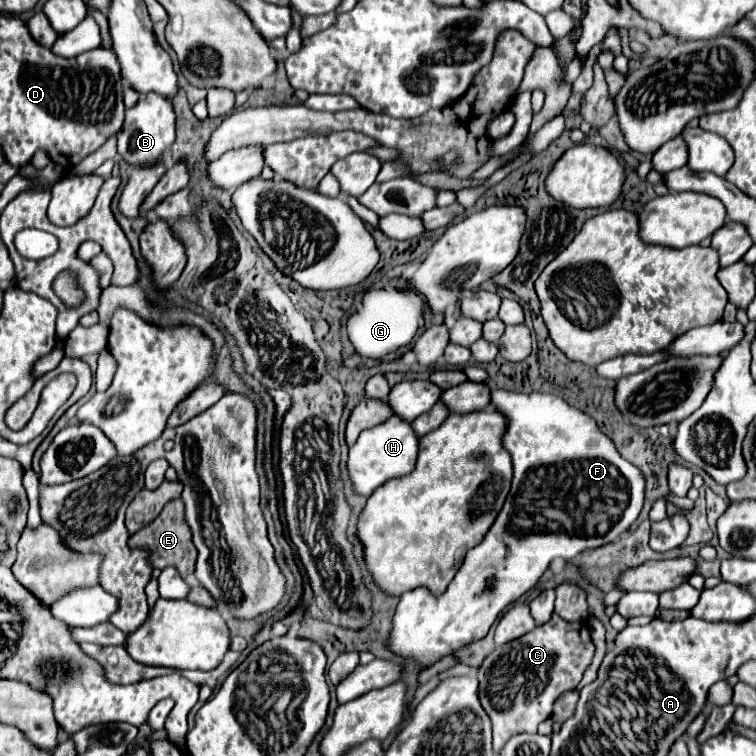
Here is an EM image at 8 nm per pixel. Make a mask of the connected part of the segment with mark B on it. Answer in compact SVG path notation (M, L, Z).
M146 94L134 108L126 110L126 122L118 132L118 154L130 166L156 166L158 162L162 162L166 150L174 144L174 138L172 102L158 94Z

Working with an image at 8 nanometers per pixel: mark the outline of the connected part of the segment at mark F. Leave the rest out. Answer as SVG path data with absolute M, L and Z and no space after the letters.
M490 388L490 394L492 406L508 418L502 446L510 452L514 464L512 488L486 538L466 554L462 566L442 596L436 598L426 588L416 588L402 594L392 618L392 630L386 648L394 656L412 660L418 666L432 666L454 650L482 640L496 616L508 604L528 592L554 558L564 558L570 562L578 552L586 548L598 548L614 540L630 528L642 510L642 472L618 454L612 440L598 430L596 422L588 414L576 410L554 394L520 394L502 388Z

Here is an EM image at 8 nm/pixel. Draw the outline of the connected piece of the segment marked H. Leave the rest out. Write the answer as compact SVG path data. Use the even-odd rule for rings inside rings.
M392 416L384 424L364 430L358 436L356 444L350 448L348 464L346 464L354 494L368 498L386 480L410 474L414 470L416 456L418 456L418 438L414 436L414 432L406 420Z

